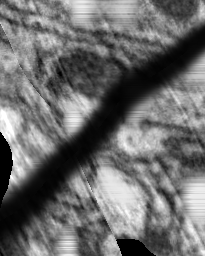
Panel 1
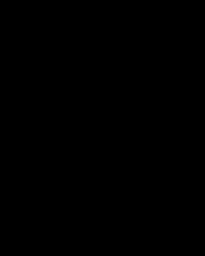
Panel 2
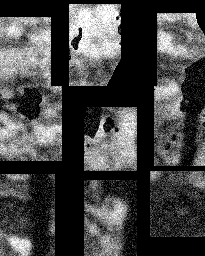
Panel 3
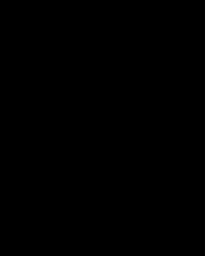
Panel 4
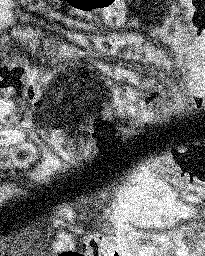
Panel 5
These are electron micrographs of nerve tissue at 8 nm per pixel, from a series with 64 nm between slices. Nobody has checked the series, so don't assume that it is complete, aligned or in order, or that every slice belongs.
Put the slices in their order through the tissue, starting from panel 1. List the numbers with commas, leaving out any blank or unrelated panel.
1, 3, 5

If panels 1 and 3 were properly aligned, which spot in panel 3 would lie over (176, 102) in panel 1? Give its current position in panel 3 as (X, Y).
(20, 72)

